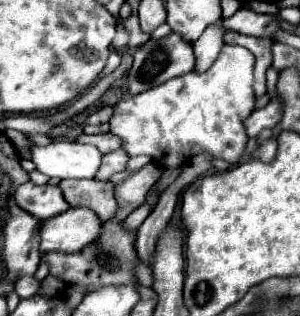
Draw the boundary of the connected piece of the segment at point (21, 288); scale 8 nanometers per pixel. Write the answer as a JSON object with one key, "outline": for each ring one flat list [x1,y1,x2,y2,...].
{"outline":[[36,275,20,277,20,281,16,281,16,293,20,295,20,299,26,299,26,297,36,295,38,289,40,289,40,281,36,279]]}

